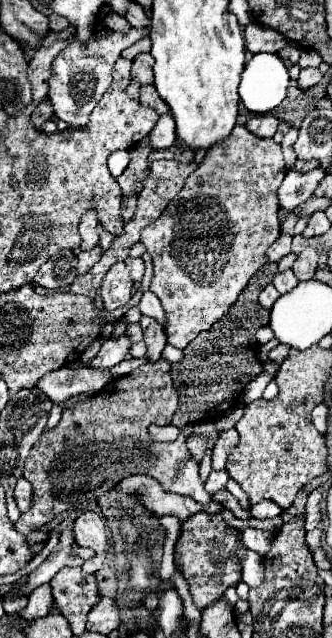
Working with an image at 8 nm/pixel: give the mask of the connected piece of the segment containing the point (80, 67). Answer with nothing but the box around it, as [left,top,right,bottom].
[49,29,149,129]

